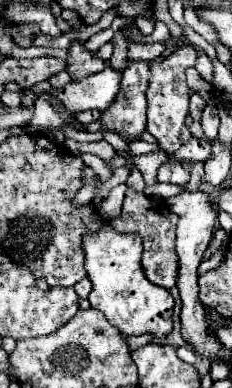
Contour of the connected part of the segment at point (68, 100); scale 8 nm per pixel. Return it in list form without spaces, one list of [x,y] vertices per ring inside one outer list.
[[[108,66],[102,72],[92,74],[82,82],[70,82],[64,88],[58,90],[52,88],[50,92],[42,92],[40,96],[46,100],[50,100],[50,94],[58,96],[58,100],[62,100],[64,108],[70,114],[76,114],[78,110],[92,110],[92,108],[104,112],[116,100],[120,92],[120,82],[122,82],[122,72]]]

